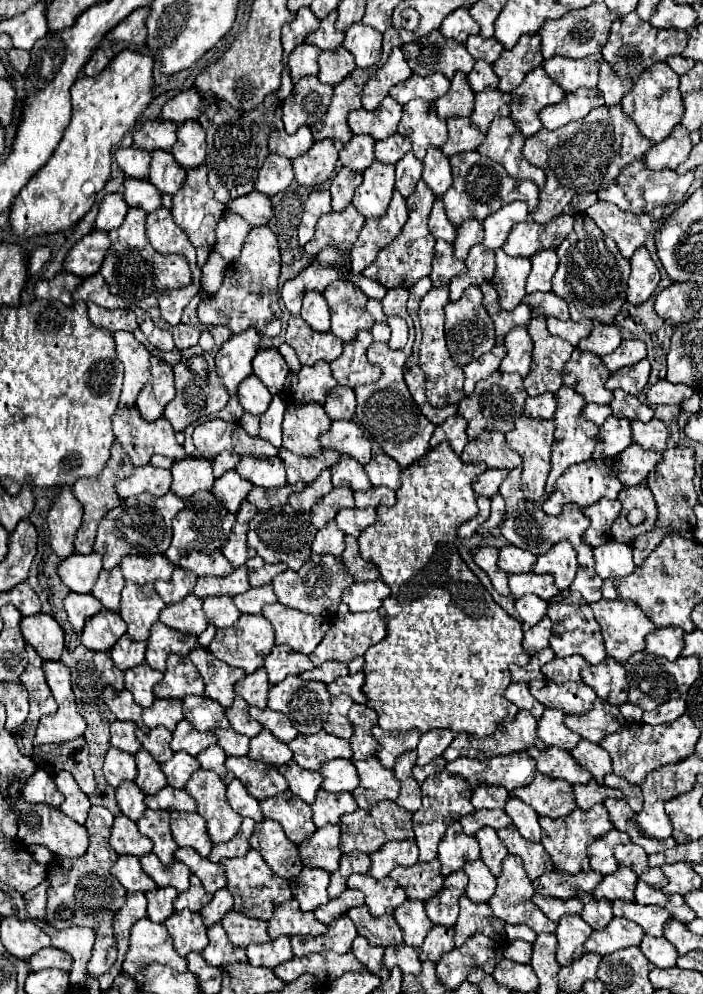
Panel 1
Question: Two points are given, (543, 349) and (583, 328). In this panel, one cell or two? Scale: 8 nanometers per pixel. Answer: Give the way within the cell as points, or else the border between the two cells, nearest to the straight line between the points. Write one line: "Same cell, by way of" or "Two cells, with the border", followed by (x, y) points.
Two cells, with the border (547, 318), (548, 331), (550, 331), (550, 333), (552, 335), (555, 335), (556, 337), (565, 339), (568, 343), (571, 343), (575, 348)

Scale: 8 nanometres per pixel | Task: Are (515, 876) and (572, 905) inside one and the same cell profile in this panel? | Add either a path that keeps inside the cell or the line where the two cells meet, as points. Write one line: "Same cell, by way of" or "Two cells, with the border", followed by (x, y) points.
Two cells, with the border (535, 892), (534, 896), (532, 897), (532, 901), (542, 910), (542, 913), (544, 913), (544, 915), (546, 915), (548, 919), (557, 922)

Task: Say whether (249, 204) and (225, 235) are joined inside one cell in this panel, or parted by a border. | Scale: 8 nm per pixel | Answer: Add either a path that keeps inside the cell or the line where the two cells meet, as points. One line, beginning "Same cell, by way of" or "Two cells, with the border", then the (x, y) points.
Two cells, with the border (227, 205), (234, 213), (243, 216), (243, 218), (253, 228)

